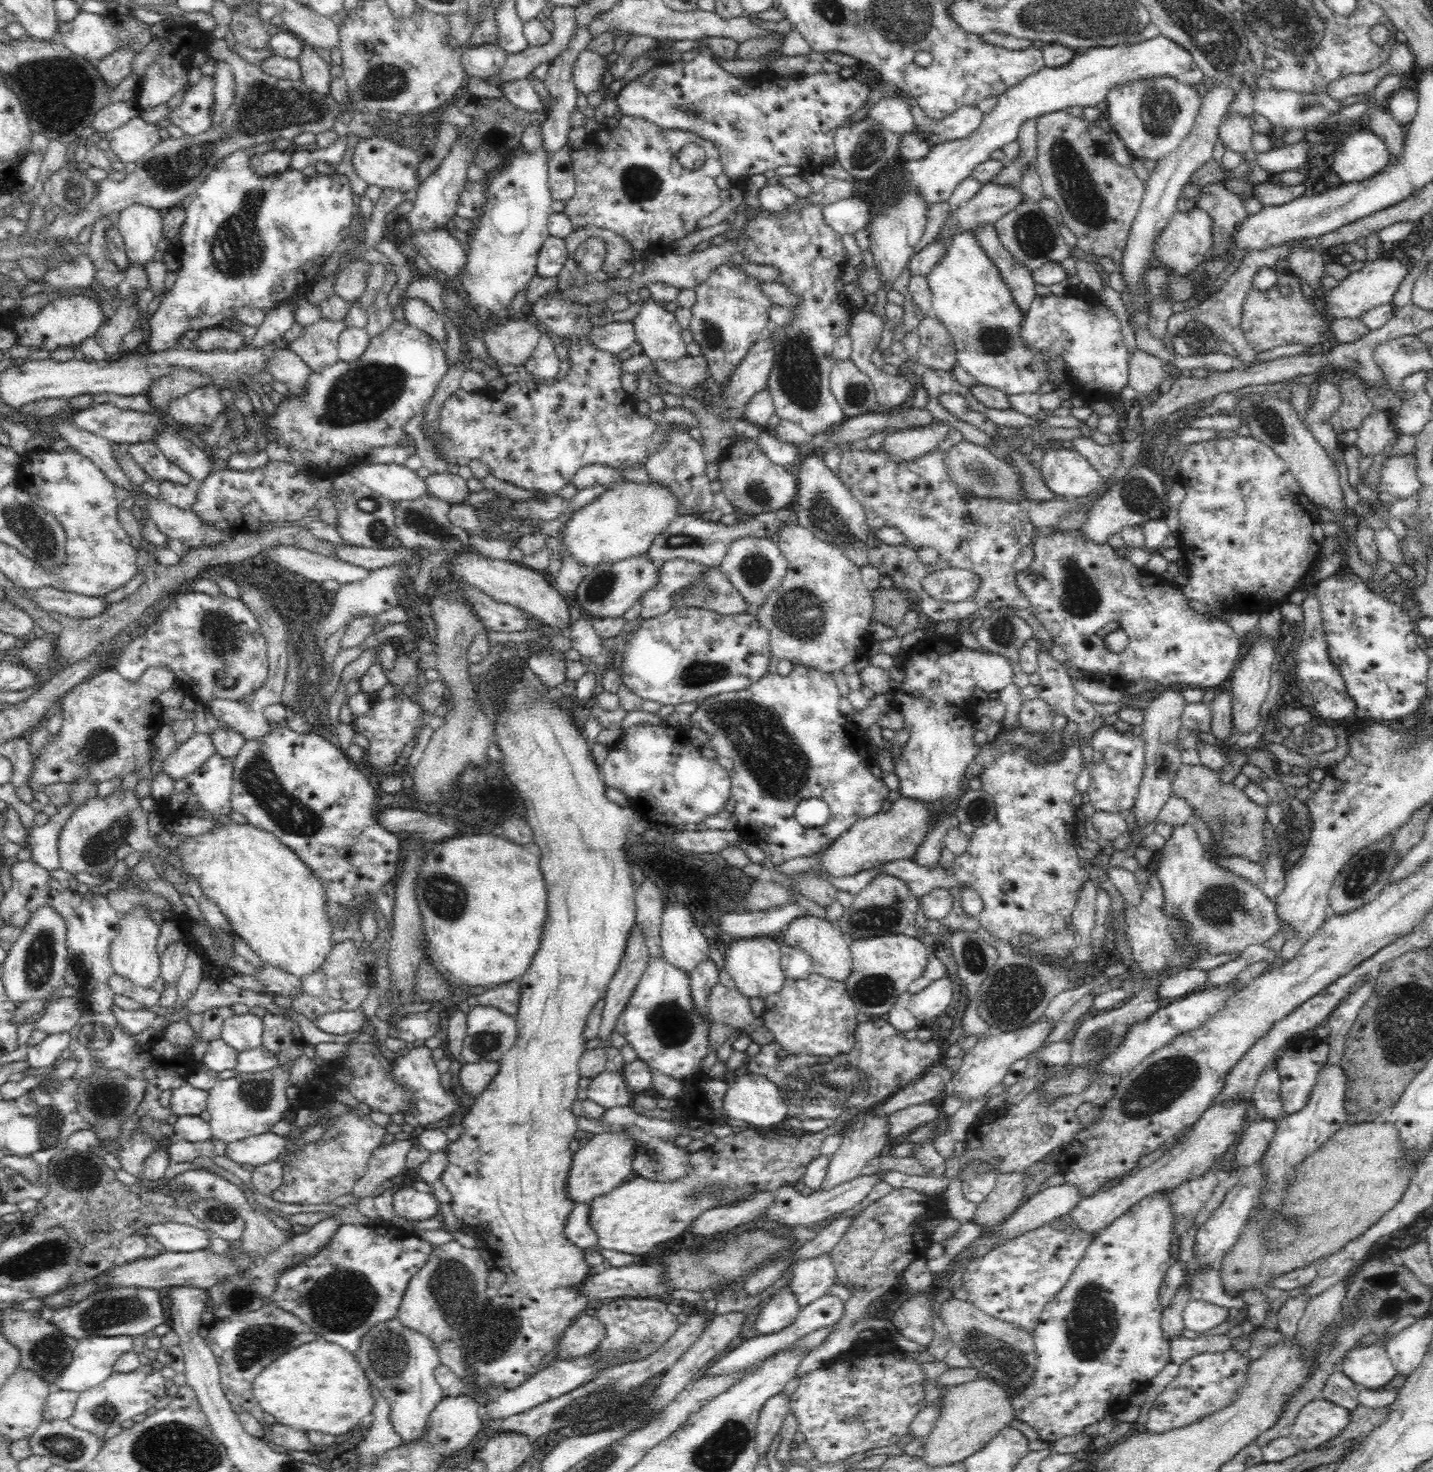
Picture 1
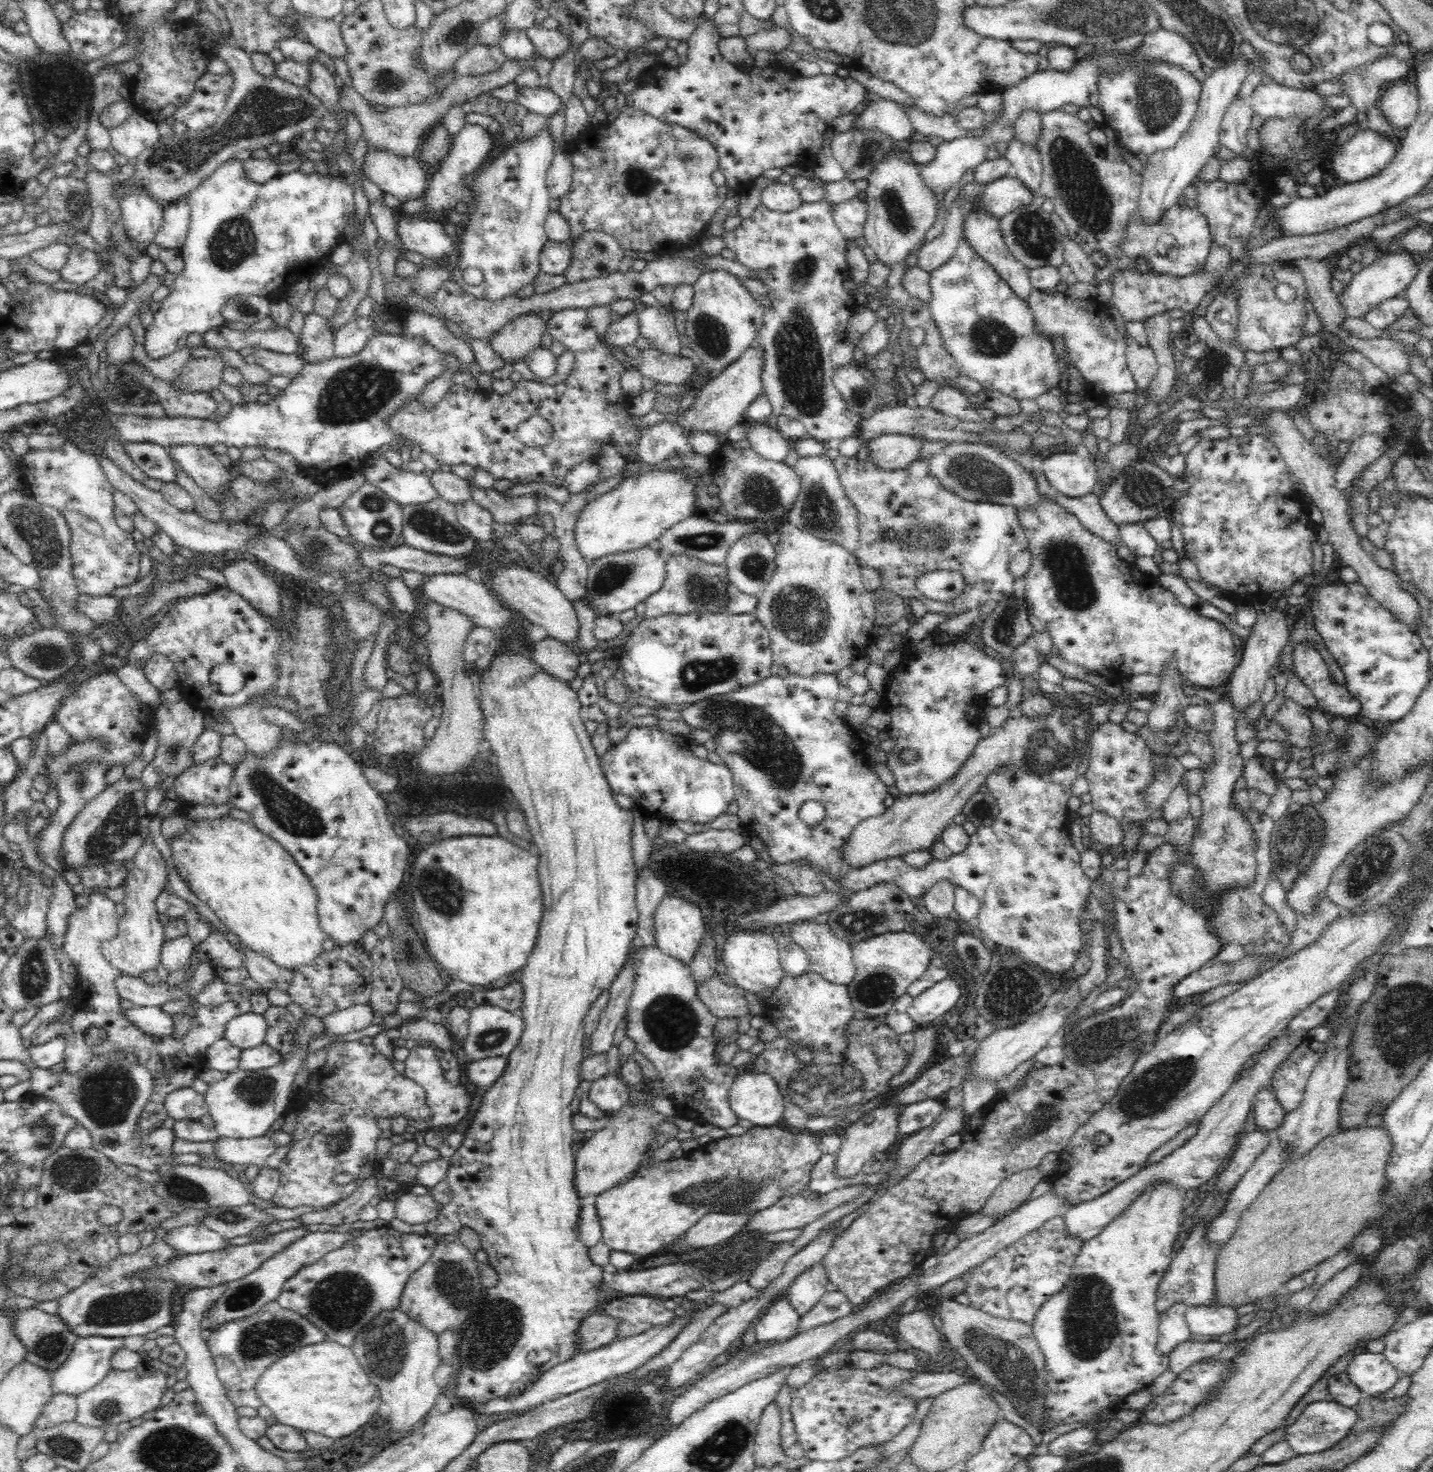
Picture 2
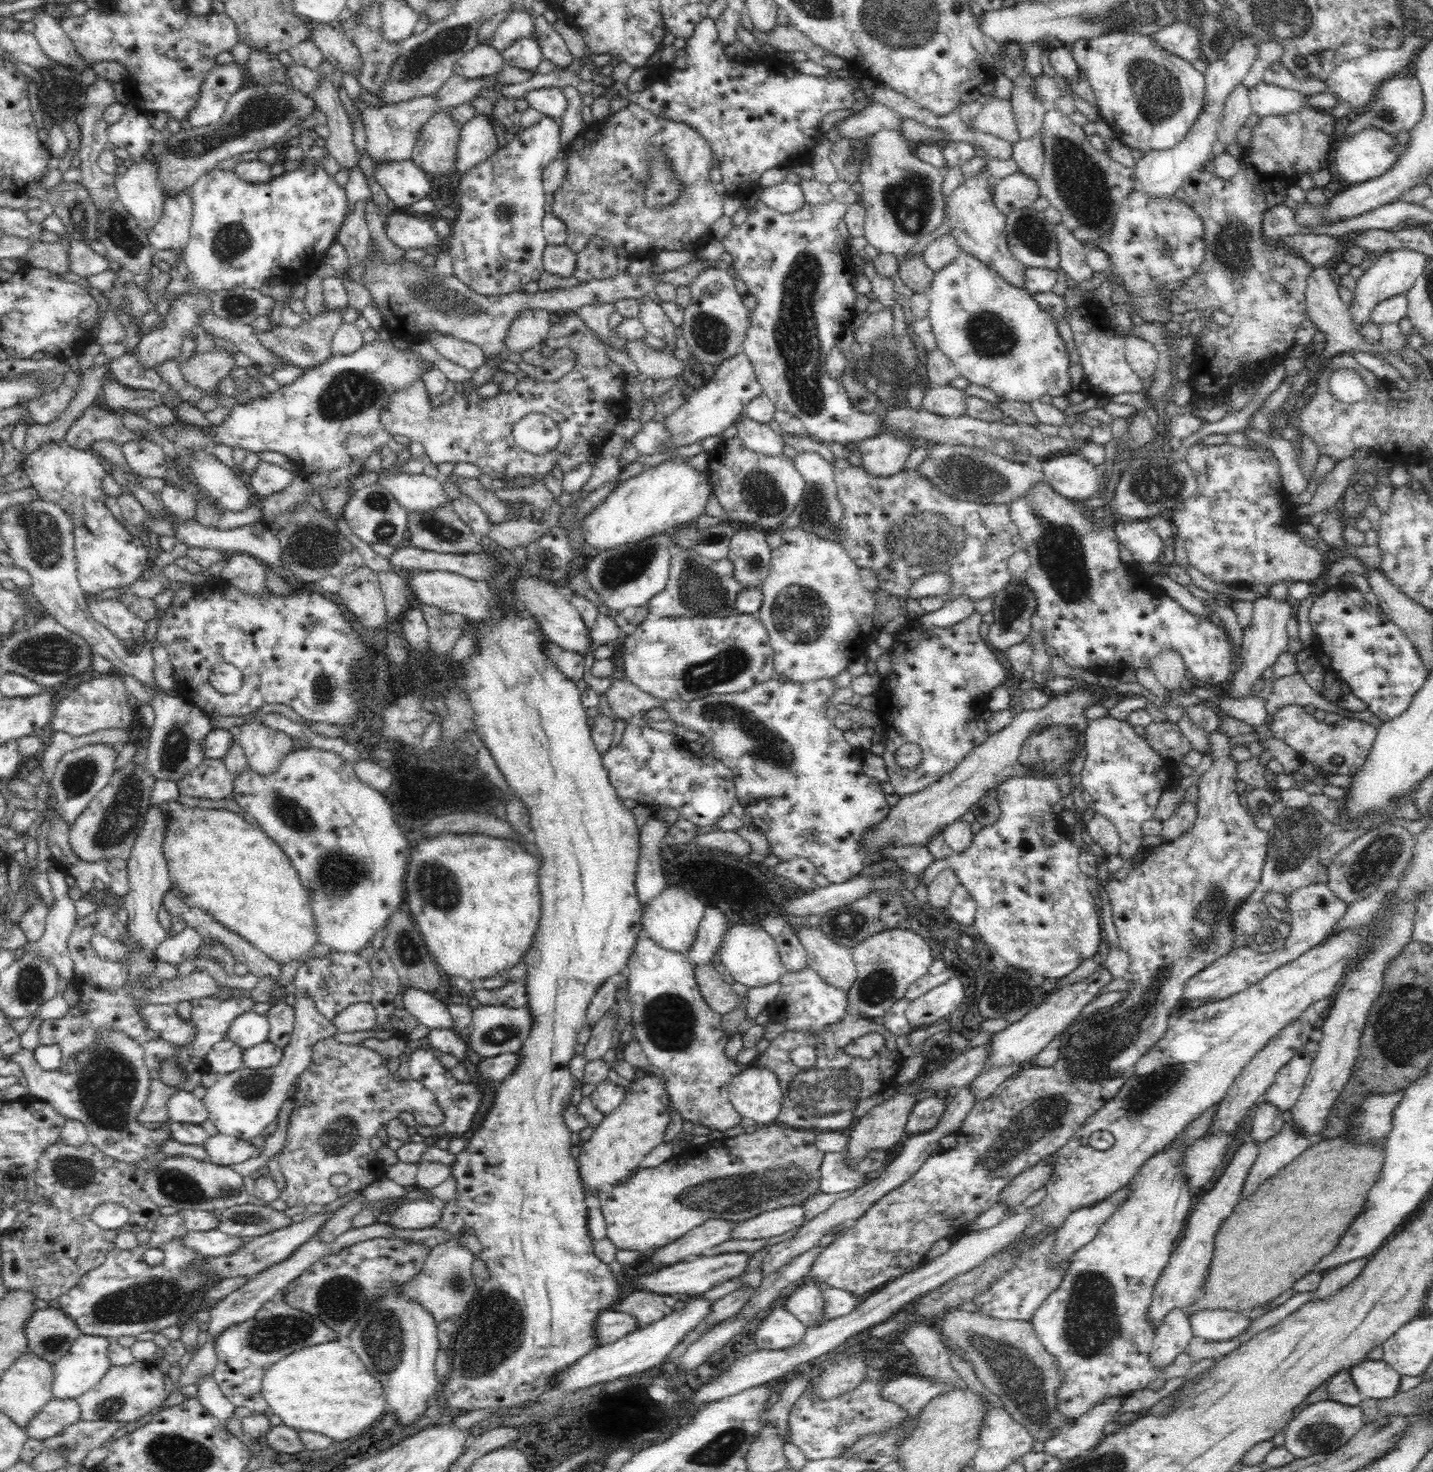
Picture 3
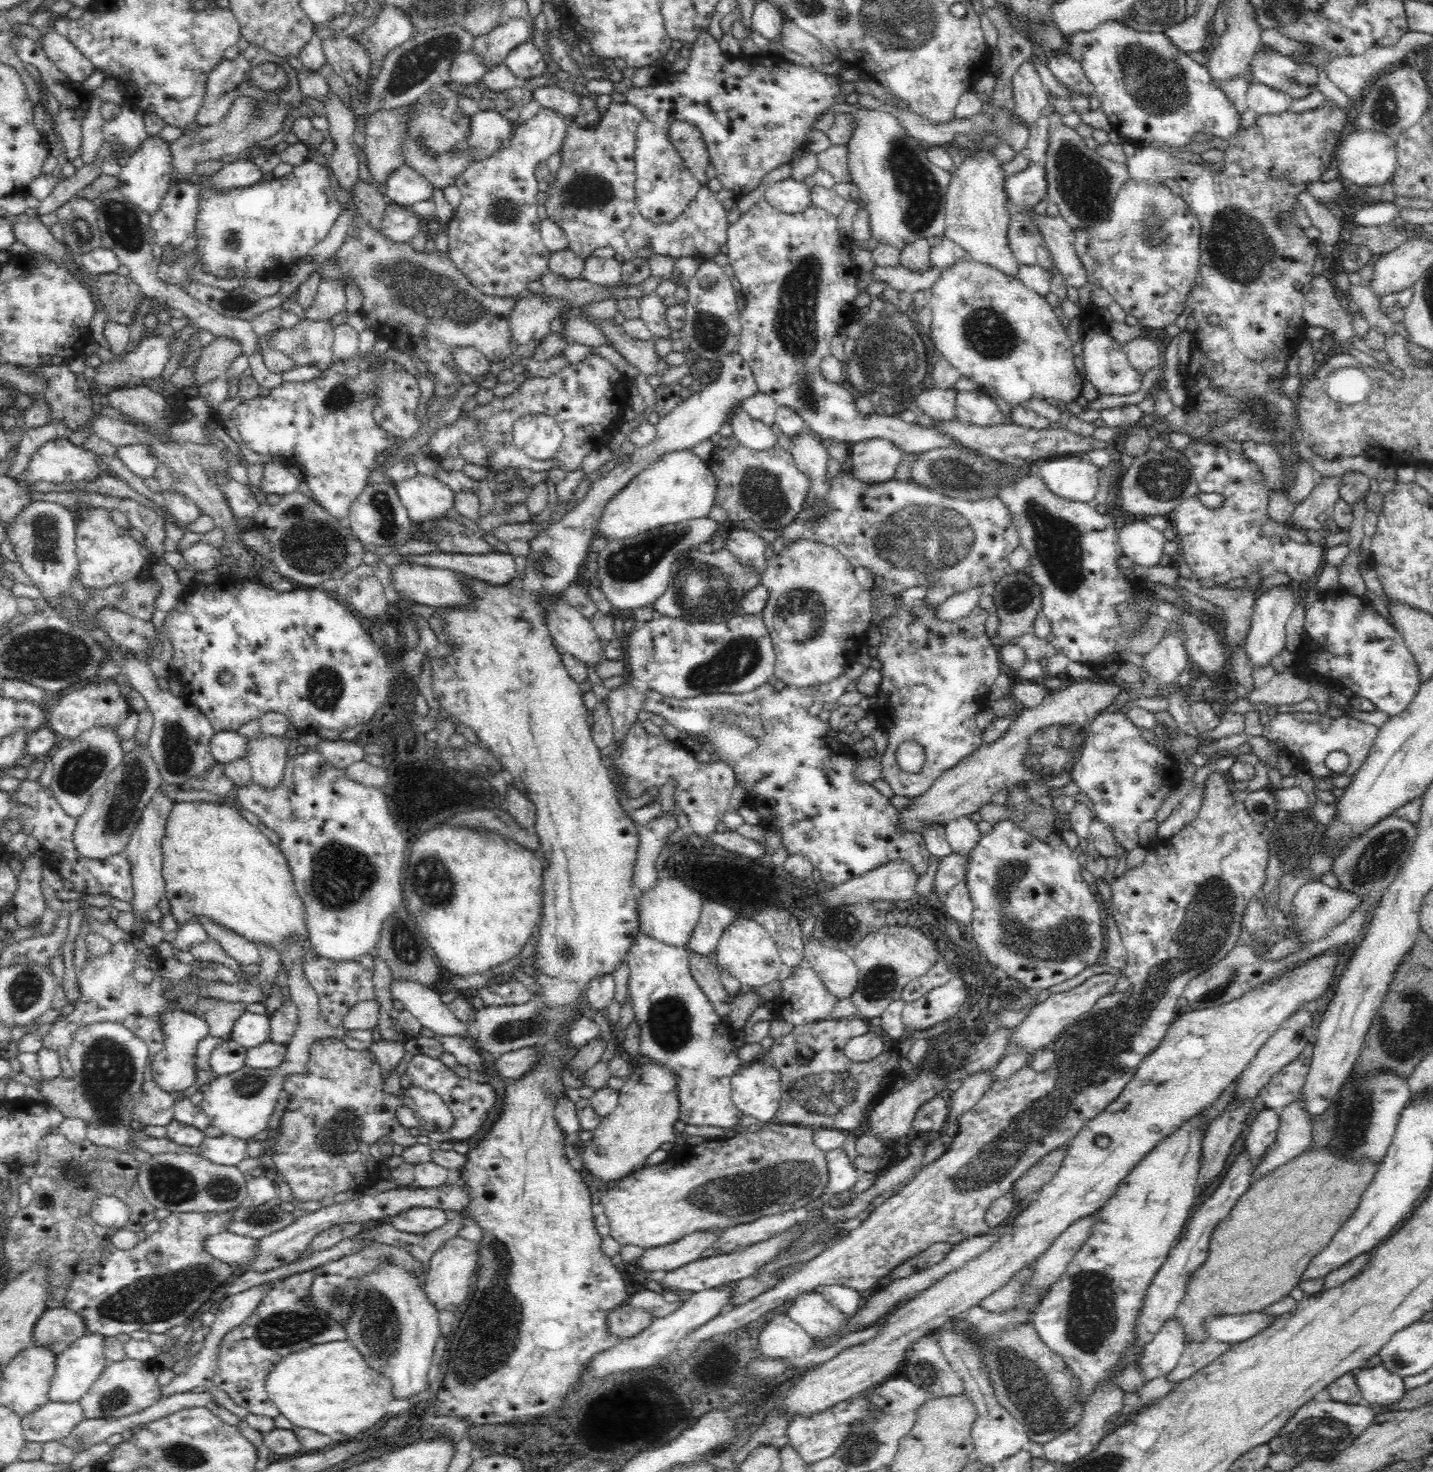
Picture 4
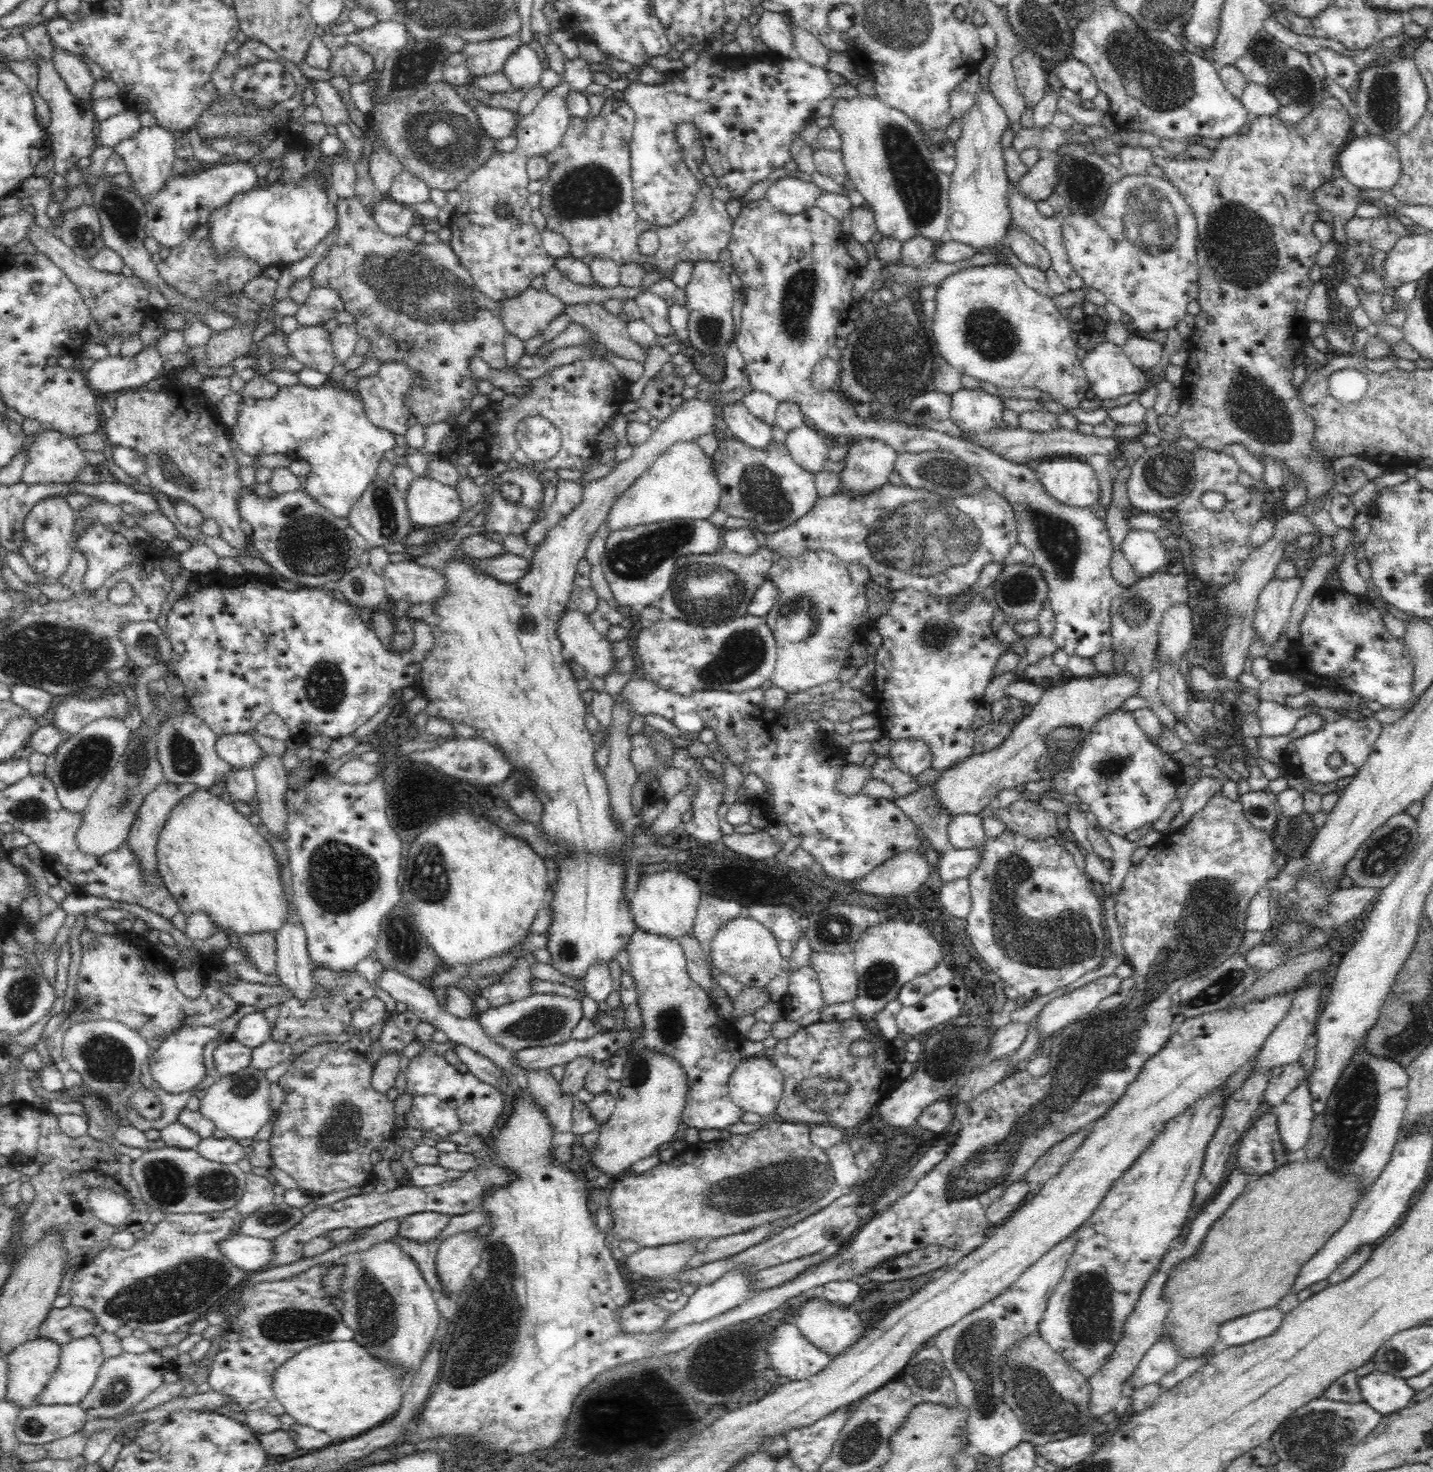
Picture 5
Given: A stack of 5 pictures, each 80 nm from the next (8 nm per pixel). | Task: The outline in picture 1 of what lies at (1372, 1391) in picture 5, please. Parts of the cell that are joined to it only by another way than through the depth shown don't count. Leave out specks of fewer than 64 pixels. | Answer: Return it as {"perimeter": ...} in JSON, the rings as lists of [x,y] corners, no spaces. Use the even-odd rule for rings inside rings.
{"perimeter":[[[1379,1341],[1354,1344],[1344,1355],[1340,1367],[1353,1383],[1370,1390],[1382,1388],[1397,1372],[1386,1347]]]}

